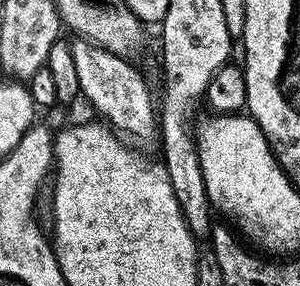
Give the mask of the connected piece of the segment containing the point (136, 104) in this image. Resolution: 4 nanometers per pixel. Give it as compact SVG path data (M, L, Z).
M76 37L74 41L70 47L73 65L77 67L80 95L84 99L87 97L92 108L104 114L118 133L125 132L143 142L151 141L154 136L156 139L159 128L157 106L151 103L147 82L131 67L132 63L85 38Z

